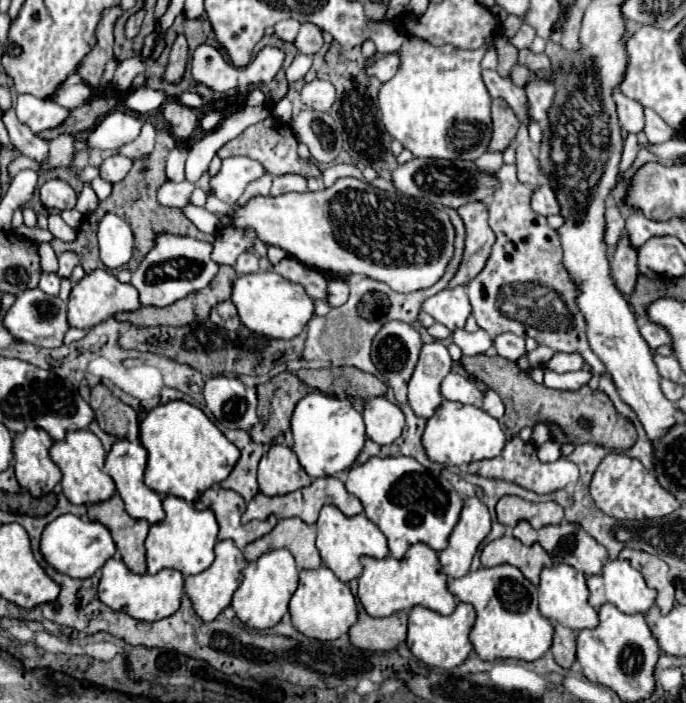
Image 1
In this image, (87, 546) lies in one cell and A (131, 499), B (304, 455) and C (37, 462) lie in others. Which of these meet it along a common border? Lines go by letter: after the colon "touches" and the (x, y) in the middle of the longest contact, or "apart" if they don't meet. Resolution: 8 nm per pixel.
A: apart
B: apart
C: apart

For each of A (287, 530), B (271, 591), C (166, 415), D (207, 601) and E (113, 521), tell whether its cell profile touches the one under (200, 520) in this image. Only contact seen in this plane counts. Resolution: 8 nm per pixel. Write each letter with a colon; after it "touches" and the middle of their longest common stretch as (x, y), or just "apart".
A: apart
B: apart
C: touches (178, 497)
D: touches (209, 566)
E: touches (144, 549)

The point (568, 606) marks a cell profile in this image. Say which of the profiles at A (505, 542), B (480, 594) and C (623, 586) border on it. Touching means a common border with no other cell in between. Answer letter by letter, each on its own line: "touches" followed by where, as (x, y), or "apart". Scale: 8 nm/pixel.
A: touches (540, 573)
B: touches (538, 607)
C: touches (588, 595)

